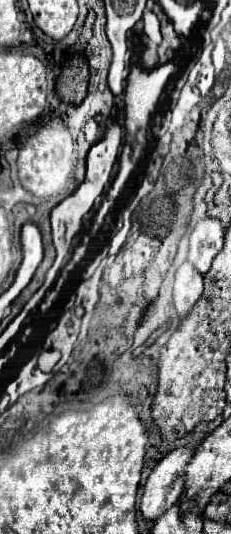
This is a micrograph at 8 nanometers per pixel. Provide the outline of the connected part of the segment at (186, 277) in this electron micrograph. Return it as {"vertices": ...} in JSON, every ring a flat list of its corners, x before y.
{"vertices":[[183,263,175,273,175,307,181,317,185,317,197,299,203,293,203,275,191,267,191,263]]}

